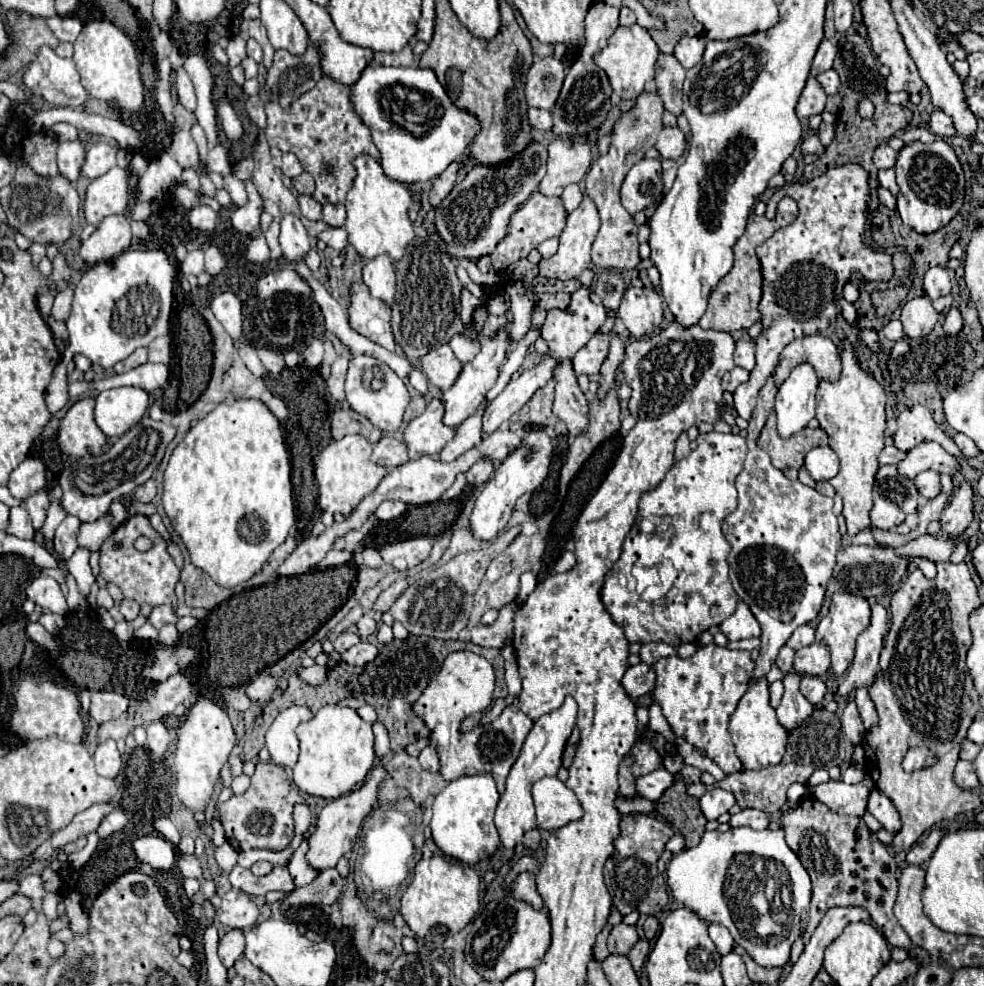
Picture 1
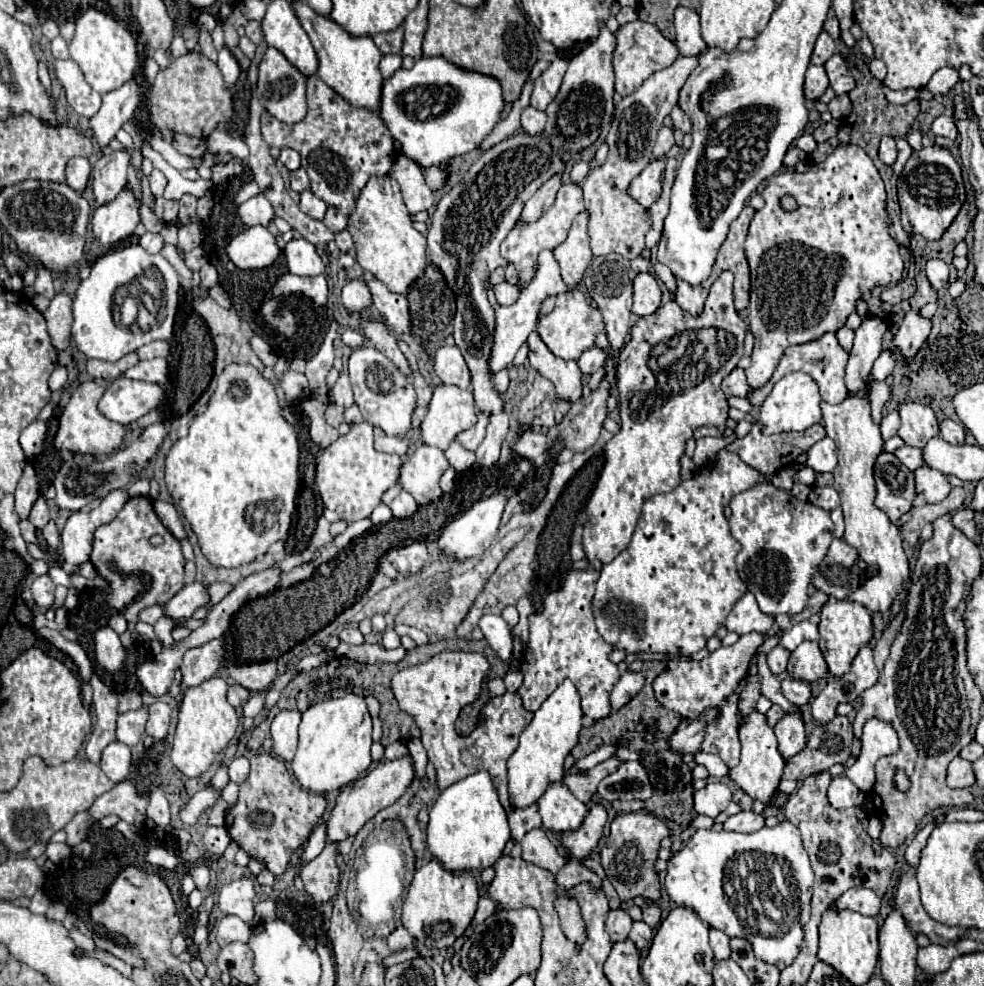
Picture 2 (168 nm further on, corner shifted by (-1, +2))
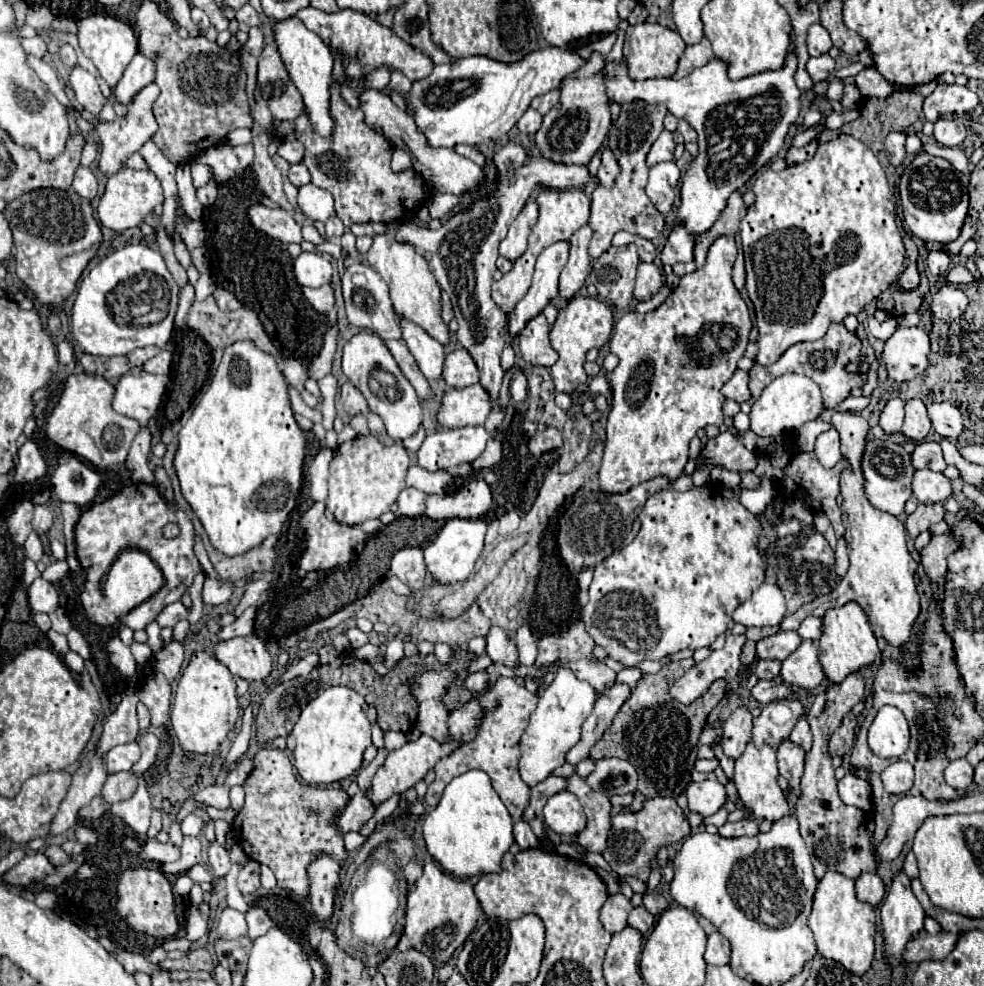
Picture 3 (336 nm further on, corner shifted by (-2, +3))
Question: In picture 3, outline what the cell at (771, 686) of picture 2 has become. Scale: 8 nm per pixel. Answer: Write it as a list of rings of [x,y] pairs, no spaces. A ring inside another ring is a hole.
[[[807,717],[799,719],[799,723],[795,725],[795,729],[789,735],[789,741],[795,743],[795,745],[799,745],[805,751],[811,749],[811,731],[809,731],[809,725],[807,725]]]

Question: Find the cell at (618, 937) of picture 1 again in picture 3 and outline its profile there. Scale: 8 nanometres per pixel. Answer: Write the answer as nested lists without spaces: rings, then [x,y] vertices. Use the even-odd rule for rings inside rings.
[[[623,893],[609,895],[605,905],[601,907],[601,923],[609,933],[617,933],[627,925],[627,915],[633,909],[631,901]]]

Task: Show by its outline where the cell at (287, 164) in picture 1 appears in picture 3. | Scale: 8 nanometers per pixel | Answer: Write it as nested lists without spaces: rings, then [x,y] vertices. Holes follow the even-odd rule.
[[[287,139],[287,141],[279,143],[279,151],[277,153],[293,165],[293,163],[299,163],[303,159],[305,147],[297,139]]]

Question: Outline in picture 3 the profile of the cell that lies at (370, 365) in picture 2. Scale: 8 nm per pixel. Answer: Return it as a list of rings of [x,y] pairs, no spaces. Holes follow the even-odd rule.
[[[359,331],[345,343],[343,373],[363,393],[369,409],[383,419],[389,437],[393,437],[395,441],[403,441],[417,433],[417,429],[421,427],[421,421],[423,421],[419,397],[417,397],[413,385],[399,371],[385,341],[377,333]]]

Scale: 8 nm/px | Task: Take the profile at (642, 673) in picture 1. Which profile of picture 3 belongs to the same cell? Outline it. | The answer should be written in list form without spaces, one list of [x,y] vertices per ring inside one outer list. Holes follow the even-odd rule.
[[[615,683],[611,689],[607,689],[605,693],[599,695],[593,713],[587,717],[587,721],[583,723],[583,731],[581,731],[581,739],[579,743],[565,755],[565,761],[571,765],[581,763],[583,759],[589,757],[591,747],[603,737],[603,733],[609,729],[611,721],[615,719],[615,715],[619,713],[621,705],[627,701],[631,689],[629,685],[619,685]]]

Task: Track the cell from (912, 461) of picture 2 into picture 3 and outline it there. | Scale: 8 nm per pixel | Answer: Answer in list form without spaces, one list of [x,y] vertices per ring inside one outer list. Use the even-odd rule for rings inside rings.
[[[923,441],[917,445],[913,453],[913,467],[915,469],[931,469],[931,471],[943,471],[947,465],[943,461],[941,445],[937,441]]]

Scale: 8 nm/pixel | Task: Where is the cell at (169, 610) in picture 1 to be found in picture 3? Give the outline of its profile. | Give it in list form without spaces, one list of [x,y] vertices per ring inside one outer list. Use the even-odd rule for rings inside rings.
[[[207,577],[205,585],[203,585],[203,603],[211,603],[211,605],[219,605],[219,603],[227,603],[229,597],[233,595],[233,583],[229,579],[213,579]]]

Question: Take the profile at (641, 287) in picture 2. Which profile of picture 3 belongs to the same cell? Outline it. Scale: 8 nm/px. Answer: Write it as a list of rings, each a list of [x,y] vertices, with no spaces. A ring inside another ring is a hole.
[[[639,263],[637,283],[635,283],[635,299],[651,299],[663,285],[663,275],[655,263]]]

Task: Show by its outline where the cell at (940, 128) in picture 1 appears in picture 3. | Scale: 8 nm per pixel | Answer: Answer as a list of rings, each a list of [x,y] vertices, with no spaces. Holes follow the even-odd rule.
[[[937,119],[935,121],[935,133],[933,135],[935,135],[937,143],[939,145],[945,145],[945,147],[957,147],[965,139],[965,133],[951,119]]]

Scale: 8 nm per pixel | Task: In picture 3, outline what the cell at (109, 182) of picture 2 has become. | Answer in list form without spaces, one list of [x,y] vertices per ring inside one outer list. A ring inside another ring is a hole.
[[[149,83],[145,85],[129,103],[129,111],[125,117],[115,117],[113,121],[103,121],[103,119],[97,119],[95,123],[95,131],[97,131],[97,137],[99,137],[99,147],[101,147],[101,161],[99,161],[99,167],[103,173],[111,175],[111,173],[117,173],[123,165],[123,161],[139,151],[143,147],[145,141],[149,141],[155,131],[158,130],[157,121],[155,121],[155,115],[153,115],[153,103],[155,99],[159,97],[159,87],[157,83]]]

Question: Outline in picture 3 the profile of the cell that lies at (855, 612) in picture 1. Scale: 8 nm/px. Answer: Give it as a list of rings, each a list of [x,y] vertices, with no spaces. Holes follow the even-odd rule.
[[[847,603],[843,607],[829,609],[823,615],[823,633],[820,638],[819,649],[821,649],[819,661],[823,665],[823,671],[825,671],[827,679],[833,683],[841,683],[847,675],[857,673],[865,667],[871,667],[873,659],[879,653],[877,639],[871,631],[867,615],[855,603]]]

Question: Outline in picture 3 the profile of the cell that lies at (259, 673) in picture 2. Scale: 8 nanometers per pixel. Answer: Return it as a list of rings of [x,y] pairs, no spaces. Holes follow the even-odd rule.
[[[257,635],[217,641],[213,645],[213,651],[215,657],[225,663],[233,675],[247,681],[265,679],[271,673],[273,659],[265,649],[263,639],[259,639]]]

